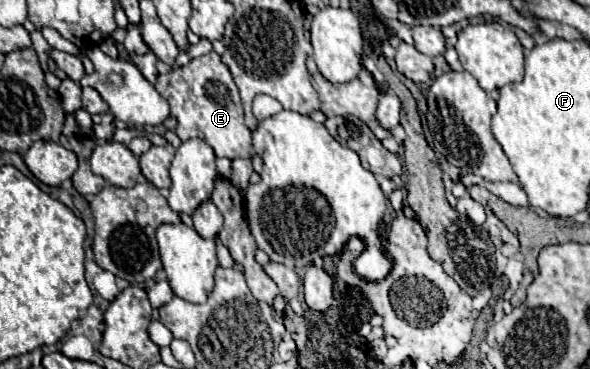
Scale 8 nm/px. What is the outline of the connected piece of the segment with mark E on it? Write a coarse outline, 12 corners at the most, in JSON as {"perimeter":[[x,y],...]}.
{"perimeter":[[216,52],[164,68],[182,142],[248,158],[238,88]]}

